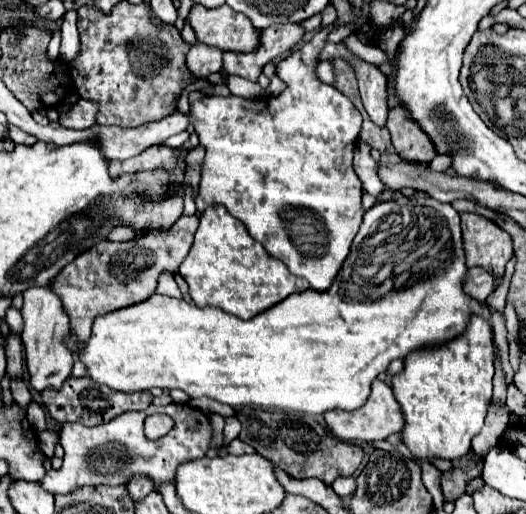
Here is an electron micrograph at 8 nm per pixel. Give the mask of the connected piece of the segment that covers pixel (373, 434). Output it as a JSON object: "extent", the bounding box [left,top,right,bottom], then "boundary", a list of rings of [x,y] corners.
{"extent":[323,380,403,442],"boundary":[[[375,380],[371,384],[371,396],[367,398],[367,402],[353,410],[353,412],[345,412],[345,410],[327,410],[323,414],[329,430],[333,432],[333,436],[337,436],[339,440],[353,440],[353,442],[371,442],[371,440],[385,440],[389,434],[401,432],[403,428],[403,414],[401,408],[397,404],[397,400],[393,398],[391,386],[387,386],[381,380]]]}

